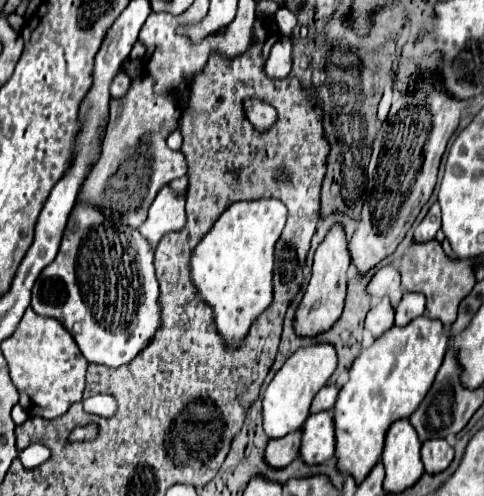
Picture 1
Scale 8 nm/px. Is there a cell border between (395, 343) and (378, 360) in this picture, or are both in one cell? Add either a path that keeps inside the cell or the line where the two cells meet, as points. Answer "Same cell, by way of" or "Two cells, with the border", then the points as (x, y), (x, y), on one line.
Same cell, by way of (383, 351)

